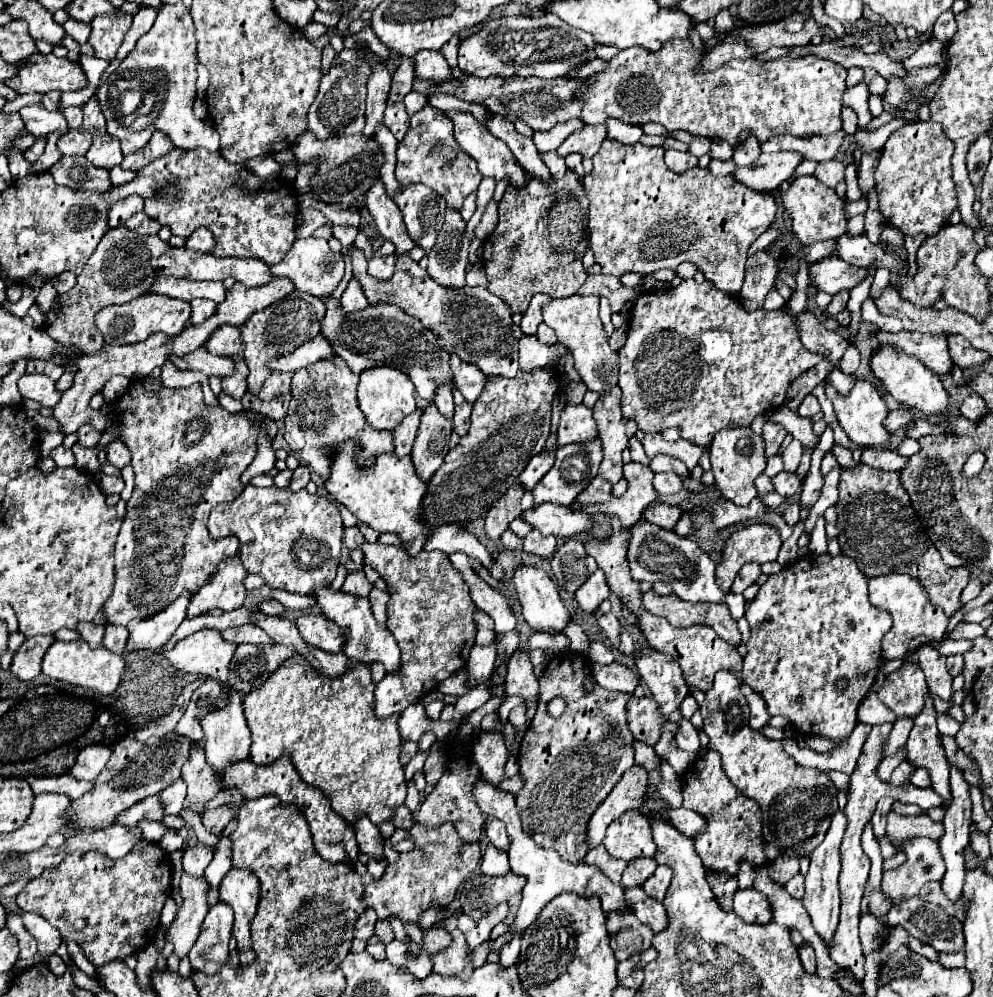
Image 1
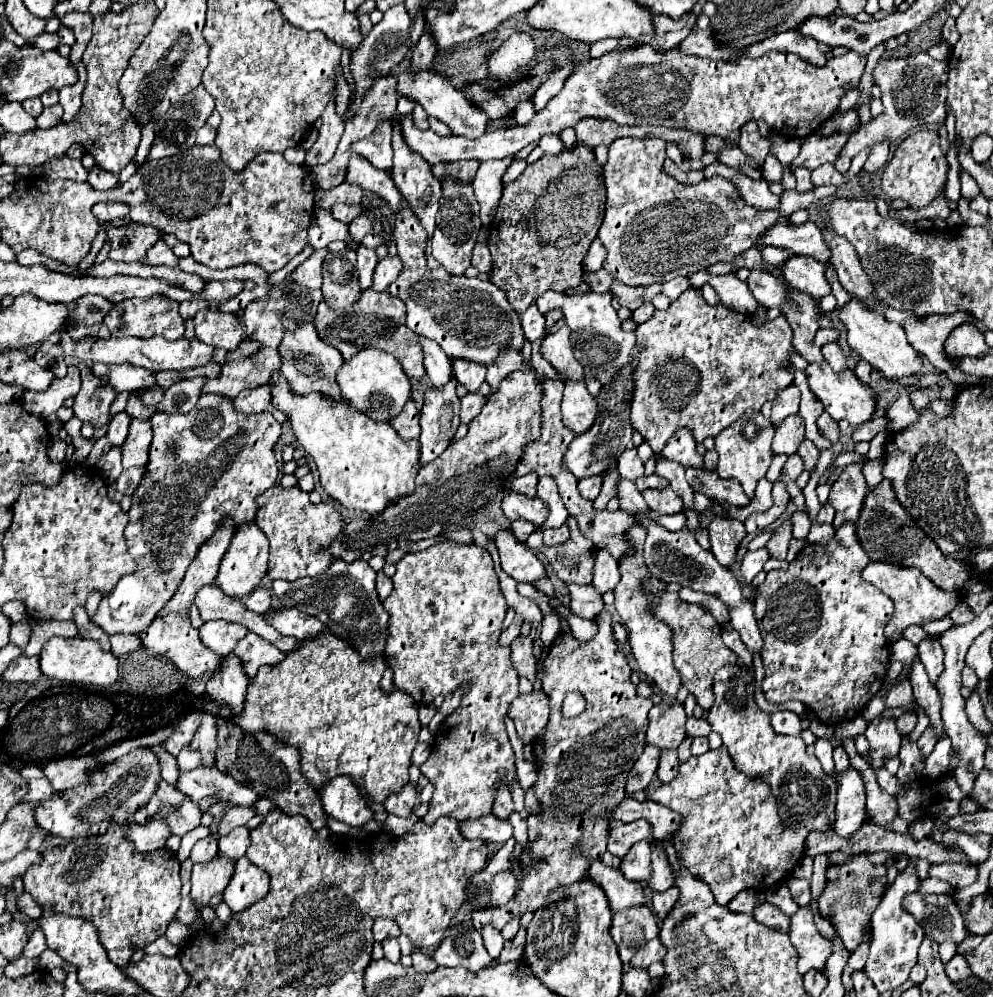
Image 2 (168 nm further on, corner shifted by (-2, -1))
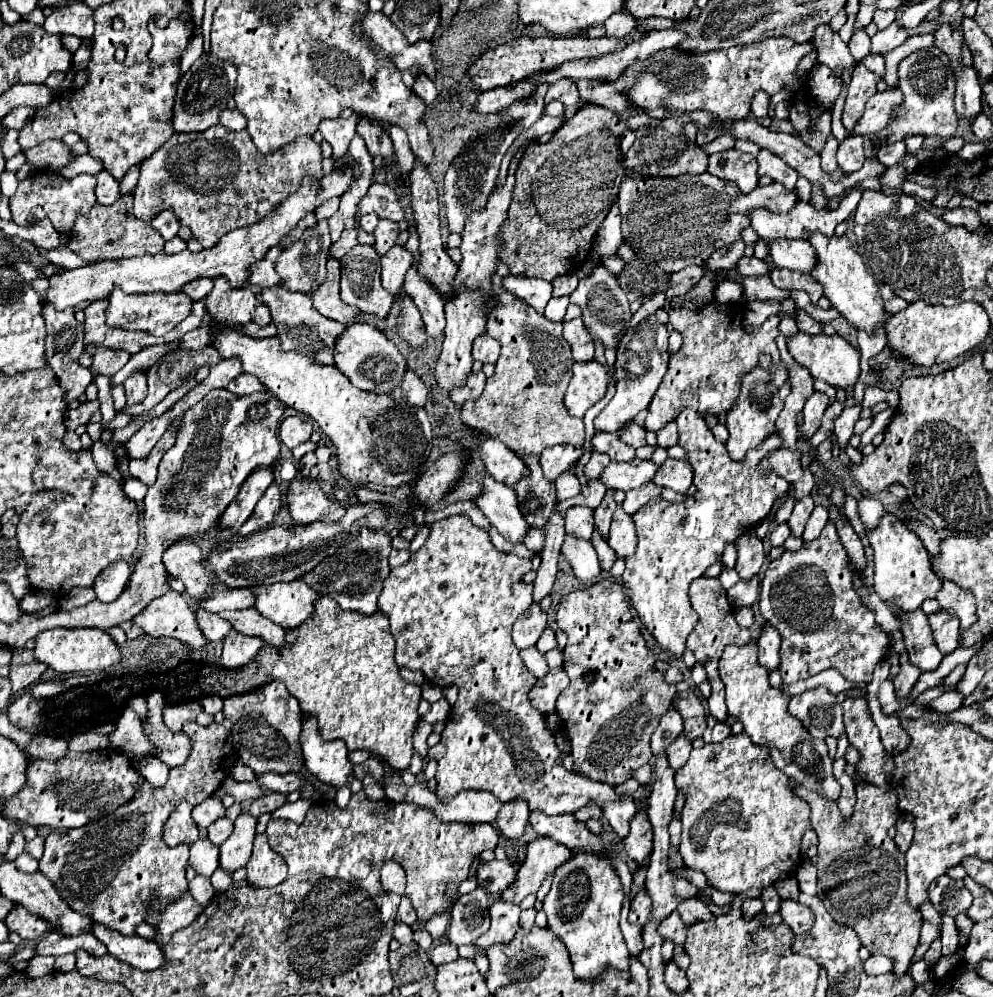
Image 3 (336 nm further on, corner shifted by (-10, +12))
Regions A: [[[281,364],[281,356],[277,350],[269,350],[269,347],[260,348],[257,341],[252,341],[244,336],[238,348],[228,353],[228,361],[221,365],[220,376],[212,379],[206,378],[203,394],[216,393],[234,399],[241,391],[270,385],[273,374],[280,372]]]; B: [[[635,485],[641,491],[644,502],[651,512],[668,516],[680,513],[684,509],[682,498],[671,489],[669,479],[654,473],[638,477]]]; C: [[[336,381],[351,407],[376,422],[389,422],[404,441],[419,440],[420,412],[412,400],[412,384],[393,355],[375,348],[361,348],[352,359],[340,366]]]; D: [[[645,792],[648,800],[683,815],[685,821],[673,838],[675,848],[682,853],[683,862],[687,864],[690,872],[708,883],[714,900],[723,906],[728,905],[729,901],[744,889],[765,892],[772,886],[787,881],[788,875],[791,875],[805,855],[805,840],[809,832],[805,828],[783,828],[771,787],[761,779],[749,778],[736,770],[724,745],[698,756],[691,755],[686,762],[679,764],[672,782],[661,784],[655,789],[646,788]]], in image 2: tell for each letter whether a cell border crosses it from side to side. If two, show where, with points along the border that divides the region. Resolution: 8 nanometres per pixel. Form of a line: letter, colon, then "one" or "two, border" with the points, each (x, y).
A: two, border (261, 348), (247, 357), (238, 357), (228, 361)
B: two, border (670, 488), (661, 490), (646, 488), (641, 491)
C: two, border (411, 400), (403, 407), (399, 415), (389, 422)
D: one

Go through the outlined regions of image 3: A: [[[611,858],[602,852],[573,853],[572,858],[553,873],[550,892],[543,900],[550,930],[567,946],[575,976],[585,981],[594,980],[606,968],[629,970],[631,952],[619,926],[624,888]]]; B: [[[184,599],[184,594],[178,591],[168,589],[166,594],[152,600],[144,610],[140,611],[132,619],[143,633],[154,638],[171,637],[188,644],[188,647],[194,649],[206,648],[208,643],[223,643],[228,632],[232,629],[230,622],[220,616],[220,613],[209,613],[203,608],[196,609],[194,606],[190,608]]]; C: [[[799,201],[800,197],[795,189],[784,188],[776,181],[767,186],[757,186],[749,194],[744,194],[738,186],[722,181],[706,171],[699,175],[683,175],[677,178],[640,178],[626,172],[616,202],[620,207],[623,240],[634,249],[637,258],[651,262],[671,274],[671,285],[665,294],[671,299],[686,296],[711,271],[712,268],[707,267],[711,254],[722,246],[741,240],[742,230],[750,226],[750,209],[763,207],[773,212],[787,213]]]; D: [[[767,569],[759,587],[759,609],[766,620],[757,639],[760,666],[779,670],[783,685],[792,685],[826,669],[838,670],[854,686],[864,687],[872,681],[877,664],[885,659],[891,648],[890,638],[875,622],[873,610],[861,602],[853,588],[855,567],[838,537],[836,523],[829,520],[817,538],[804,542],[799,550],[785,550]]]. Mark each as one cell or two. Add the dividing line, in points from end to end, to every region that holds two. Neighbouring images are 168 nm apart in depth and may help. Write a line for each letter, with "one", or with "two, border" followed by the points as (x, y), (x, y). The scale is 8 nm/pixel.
A: one
B: two, border (196, 609), (194, 611), (195, 622), (200, 633), (208, 642)
C: two, border (706, 265), (690, 264), (671, 275)
D: two, border (766, 623), (770, 624), (780, 637), (779, 669)

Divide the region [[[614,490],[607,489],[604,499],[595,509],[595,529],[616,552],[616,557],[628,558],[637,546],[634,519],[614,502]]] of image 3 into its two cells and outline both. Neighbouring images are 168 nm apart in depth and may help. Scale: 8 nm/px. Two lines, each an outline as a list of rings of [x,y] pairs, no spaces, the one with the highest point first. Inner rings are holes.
[[[607,489],[604,499],[595,509],[595,529],[598,530],[600,537],[605,541],[608,540],[611,521],[617,507],[616,502],[614,502],[614,492],[612,489]]]
[[[617,505],[613,514],[607,543],[616,552],[616,557],[628,558],[637,546],[637,532],[634,519]]]

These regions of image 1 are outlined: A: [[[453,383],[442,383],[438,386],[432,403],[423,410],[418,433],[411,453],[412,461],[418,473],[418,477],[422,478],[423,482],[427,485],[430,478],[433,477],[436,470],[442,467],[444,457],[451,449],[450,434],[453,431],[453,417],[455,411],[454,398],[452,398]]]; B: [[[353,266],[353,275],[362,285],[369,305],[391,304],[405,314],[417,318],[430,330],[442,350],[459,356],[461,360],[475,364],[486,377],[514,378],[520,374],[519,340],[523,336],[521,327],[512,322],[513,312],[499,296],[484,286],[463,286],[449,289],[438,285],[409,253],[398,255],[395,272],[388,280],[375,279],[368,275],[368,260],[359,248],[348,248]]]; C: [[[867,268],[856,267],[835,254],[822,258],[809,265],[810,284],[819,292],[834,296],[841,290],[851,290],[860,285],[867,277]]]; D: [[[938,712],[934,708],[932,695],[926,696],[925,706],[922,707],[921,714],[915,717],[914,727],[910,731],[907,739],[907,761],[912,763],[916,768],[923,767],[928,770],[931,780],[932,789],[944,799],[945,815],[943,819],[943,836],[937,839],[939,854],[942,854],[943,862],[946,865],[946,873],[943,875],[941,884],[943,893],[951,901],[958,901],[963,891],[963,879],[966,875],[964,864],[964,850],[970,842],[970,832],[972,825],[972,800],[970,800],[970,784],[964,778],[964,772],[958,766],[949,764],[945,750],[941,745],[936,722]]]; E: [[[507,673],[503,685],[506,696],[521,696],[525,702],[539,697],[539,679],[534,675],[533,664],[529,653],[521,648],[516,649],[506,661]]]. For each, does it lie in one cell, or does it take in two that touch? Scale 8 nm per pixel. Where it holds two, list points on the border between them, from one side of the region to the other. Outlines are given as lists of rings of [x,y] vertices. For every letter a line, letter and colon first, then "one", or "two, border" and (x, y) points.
A: two, border (432, 403), (441, 412), (451, 420)
B: one
C: one
D: two, border (949, 764), (950, 802), (946, 809)
E: one

